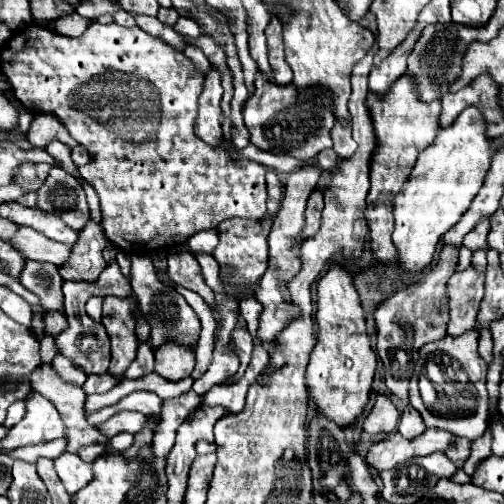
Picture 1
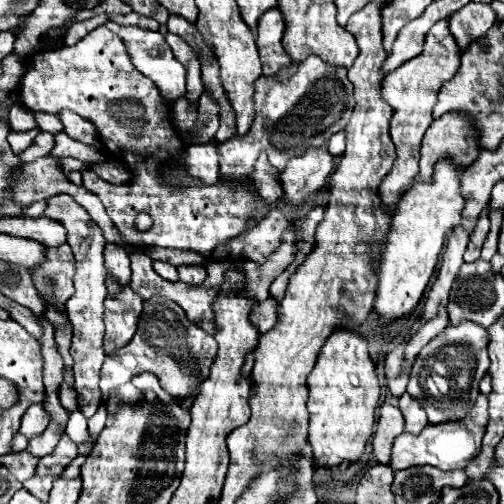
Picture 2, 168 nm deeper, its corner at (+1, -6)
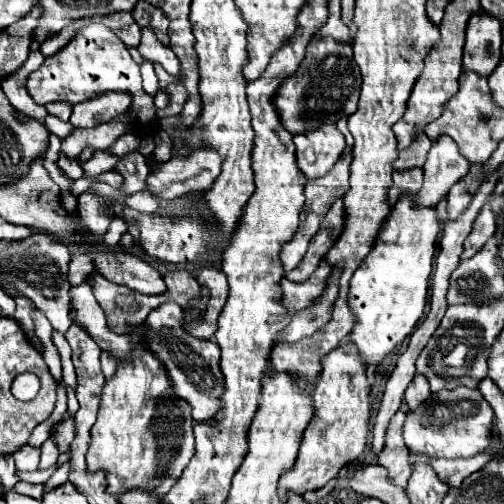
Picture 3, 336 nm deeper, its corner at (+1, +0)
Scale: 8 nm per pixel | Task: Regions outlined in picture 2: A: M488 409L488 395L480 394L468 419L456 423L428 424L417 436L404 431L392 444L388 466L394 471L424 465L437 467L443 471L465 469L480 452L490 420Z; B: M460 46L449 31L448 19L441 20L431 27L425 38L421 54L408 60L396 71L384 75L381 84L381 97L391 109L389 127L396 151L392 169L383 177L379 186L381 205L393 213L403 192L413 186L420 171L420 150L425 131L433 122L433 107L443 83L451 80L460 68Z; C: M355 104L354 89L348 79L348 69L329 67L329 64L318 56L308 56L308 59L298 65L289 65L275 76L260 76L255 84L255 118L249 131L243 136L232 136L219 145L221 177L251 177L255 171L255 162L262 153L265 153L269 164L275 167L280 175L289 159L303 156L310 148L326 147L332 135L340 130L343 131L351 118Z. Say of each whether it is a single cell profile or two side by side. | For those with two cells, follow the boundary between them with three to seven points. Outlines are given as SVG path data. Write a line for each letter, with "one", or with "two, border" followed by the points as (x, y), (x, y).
A: one
B: one
C: one

